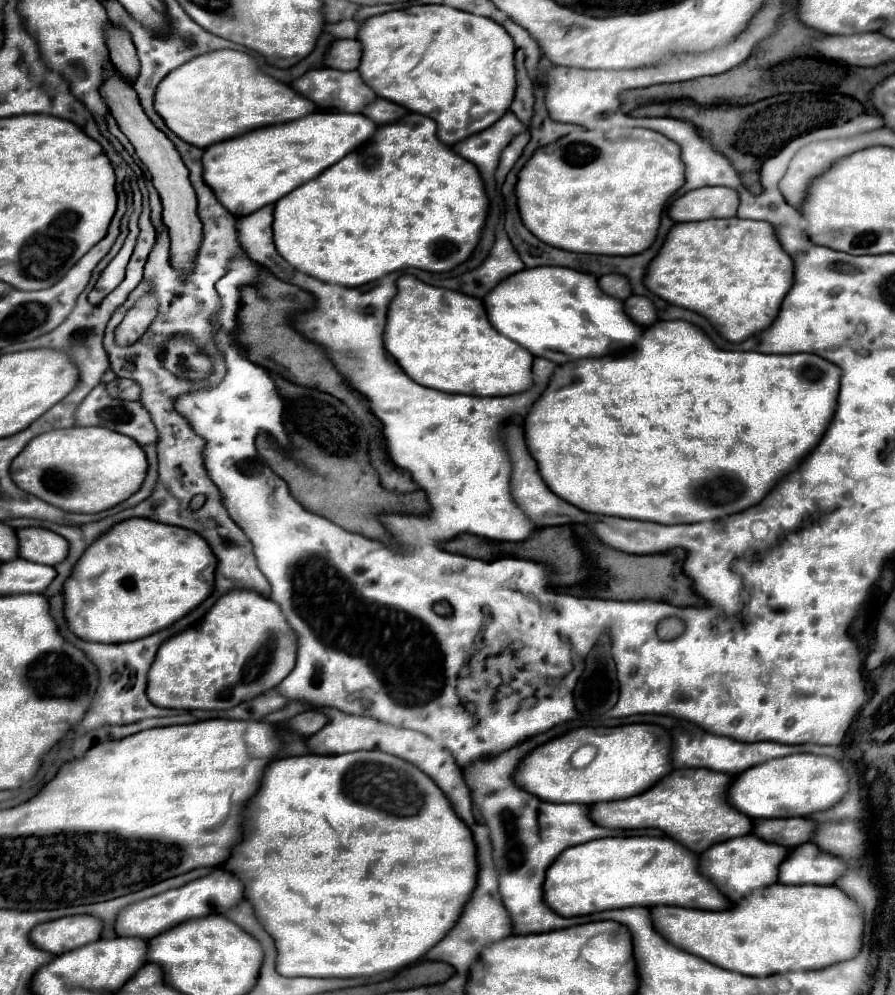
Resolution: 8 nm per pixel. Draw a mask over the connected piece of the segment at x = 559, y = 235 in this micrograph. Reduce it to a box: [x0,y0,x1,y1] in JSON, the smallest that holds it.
[515,128,685,256]

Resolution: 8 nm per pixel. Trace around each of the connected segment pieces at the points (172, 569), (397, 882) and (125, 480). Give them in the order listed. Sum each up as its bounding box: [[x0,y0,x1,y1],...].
[[63,518,215,642],[223,752,475,978],[11,428,147,512]]

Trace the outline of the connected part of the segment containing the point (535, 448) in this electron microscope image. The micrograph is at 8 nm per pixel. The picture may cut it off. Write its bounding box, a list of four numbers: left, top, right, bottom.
[525,320,841,524]

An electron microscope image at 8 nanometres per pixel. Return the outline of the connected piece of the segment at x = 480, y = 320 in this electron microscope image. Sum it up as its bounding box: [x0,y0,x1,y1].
[385,274,533,396]

